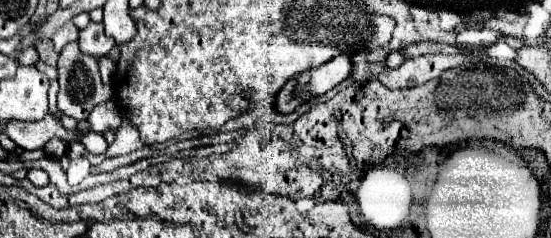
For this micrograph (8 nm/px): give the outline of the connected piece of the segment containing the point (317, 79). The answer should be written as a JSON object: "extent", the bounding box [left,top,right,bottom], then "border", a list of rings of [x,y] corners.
{"extent":[276,55,352,115],"border":[[[342,55],[342,57],[334,57],[334,61],[328,61],[318,69],[310,69],[306,73],[296,75],[278,93],[276,109],[284,115],[296,111],[300,105],[308,103],[310,97],[324,95],[326,91],[334,89],[338,83],[348,79],[350,67],[352,67],[350,57]]]}

